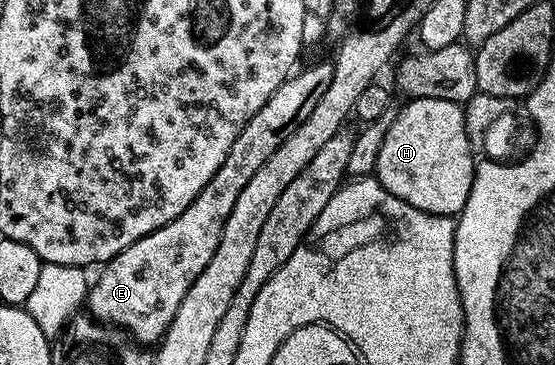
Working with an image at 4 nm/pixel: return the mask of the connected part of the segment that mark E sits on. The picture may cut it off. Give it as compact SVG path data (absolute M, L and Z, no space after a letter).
M329 61L301 70L287 78L283 86L276 88L276 92L272 92L264 108L260 108L260 112L256 112L256 116L252 116L252 120L244 124L244 132L236 136L236 144L232 144L224 164L220 164L212 180L204 184L196 200L192 200L192 204L188 204L188 208L184 208L184 212L180 212L176 220L136 240L136 244L124 248L124 252L120 252L101 267L102 275L95 282L93 279L86 295L85 305L91 318L124 328L126 333L139 344L161 342L162 337L166 335L166 330L172 324L172 316L176 316L176 308L180 308L180 300L188 296L188 288L192 288L196 276L200 276L200 272L208 268L208 260L212 260L212 252L216 252L216 244L220 244L220 236L224 232L224 220L228 220L228 212L232 212L232 204L236 204L236 196L244 192L244 184L248 184L248 180L256 176L260 164L264 164L264 160L268 160L268 156L272 156L272 152L276 152L276 148L280 148L280 144L284 144L284 140L288 140L288 136L292 136L292 132L296 132L296 128L300 128L300 124L308 120L312 108L316 108L316 103L320 100L320 96L324 96L328 84L332 84L334 68Z

